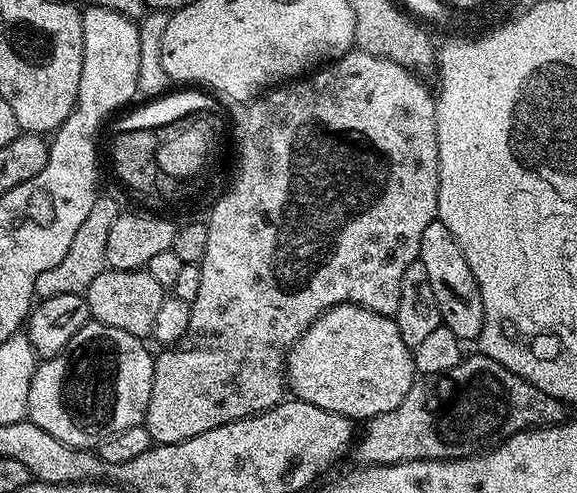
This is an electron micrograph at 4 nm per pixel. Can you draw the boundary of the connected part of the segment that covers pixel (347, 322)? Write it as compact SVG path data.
M335 304L333 307L325 309L321 315L309 325L302 338L293 345L287 354L285 384L289 389L290 395L296 400L304 400L313 406L321 406L321 410L333 410L333 414L348 416L353 422L366 422L372 420L375 416L380 416L389 410L393 410L397 406L401 406L405 394L409 394L409 390L415 385L416 379L417 373L415 371L413 349L407 345L405 338L401 338L401 330L395 325L394 319L390 316L377 314L373 310L361 307L359 304Z

